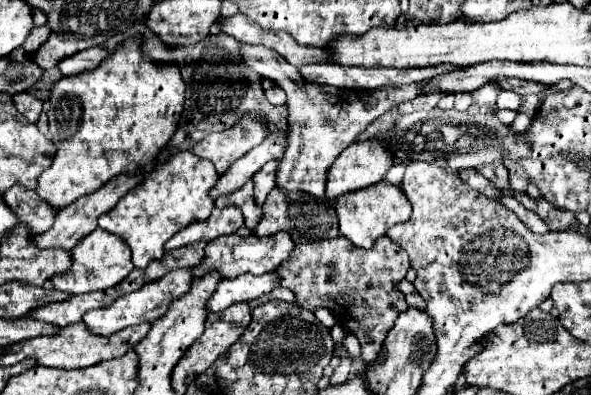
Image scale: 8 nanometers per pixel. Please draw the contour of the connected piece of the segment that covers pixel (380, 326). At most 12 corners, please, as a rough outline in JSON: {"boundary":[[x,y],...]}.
{"boundary":[[389,237],[295,245],[275,273],[379,355],[407,309],[409,257]]}

